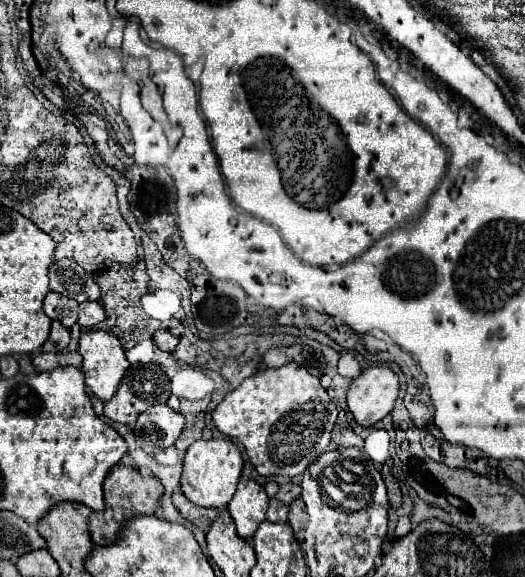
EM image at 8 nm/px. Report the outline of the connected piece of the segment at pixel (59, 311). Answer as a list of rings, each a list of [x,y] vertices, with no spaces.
[[[47,293],[45,301],[43,301],[43,309],[45,309],[47,317],[61,321],[69,329],[77,321],[79,303],[73,299],[67,299],[65,295],[59,295],[59,293]]]

